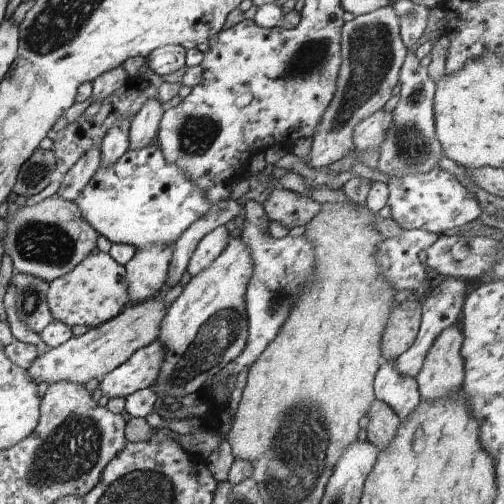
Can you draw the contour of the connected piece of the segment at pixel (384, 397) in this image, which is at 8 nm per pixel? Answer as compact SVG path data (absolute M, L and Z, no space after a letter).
M392 358L379 367L374 386L375 398L391 406L401 422L416 410L421 400L416 378L398 372L398 358Z

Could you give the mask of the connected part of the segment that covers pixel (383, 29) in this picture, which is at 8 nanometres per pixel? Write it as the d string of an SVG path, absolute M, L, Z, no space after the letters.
M385 6L374 12L358 15L342 26L340 48L342 64L336 78L336 92L330 100L320 124L311 135L312 152L303 160L310 168L329 166L354 150L354 128L368 116L378 112L390 100L392 88L399 82L401 66L407 55L407 48L400 36L401 18L393 6Z

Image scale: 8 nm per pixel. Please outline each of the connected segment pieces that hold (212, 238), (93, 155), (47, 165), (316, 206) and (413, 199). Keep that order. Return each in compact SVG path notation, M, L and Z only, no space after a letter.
M224 225L215 228L204 236L192 253L187 266L187 270L191 276L196 276L206 266L210 266L222 254L222 250L226 248L226 244L228 244L230 238L230 232L226 230Z
M101 144L92 146L90 150L86 150L86 154L82 154L74 162L72 168L68 170L60 183L57 191L58 196L65 201L76 200L80 196L80 190L84 190L84 186L88 184L92 174L96 174L96 170L98 170L98 166L101 164L101 148Z
M38 147L20 168L13 192L16 192L22 200L36 196L51 183L50 174L55 169L56 161L53 151Z
M275 188L268 196L263 204L264 211L268 215L271 222L280 222L282 226L292 229L298 226L307 225L308 222L320 212L320 203L312 200L312 198L304 196L298 192L289 189Z
M440 167L430 170L428 174L392 177L387 185L390 191L387 204L392 210L391 218L396 220L404 231L420 229L436 234L444 233L446 230L454 230L471 223L484 211L466 187L454 175Z

